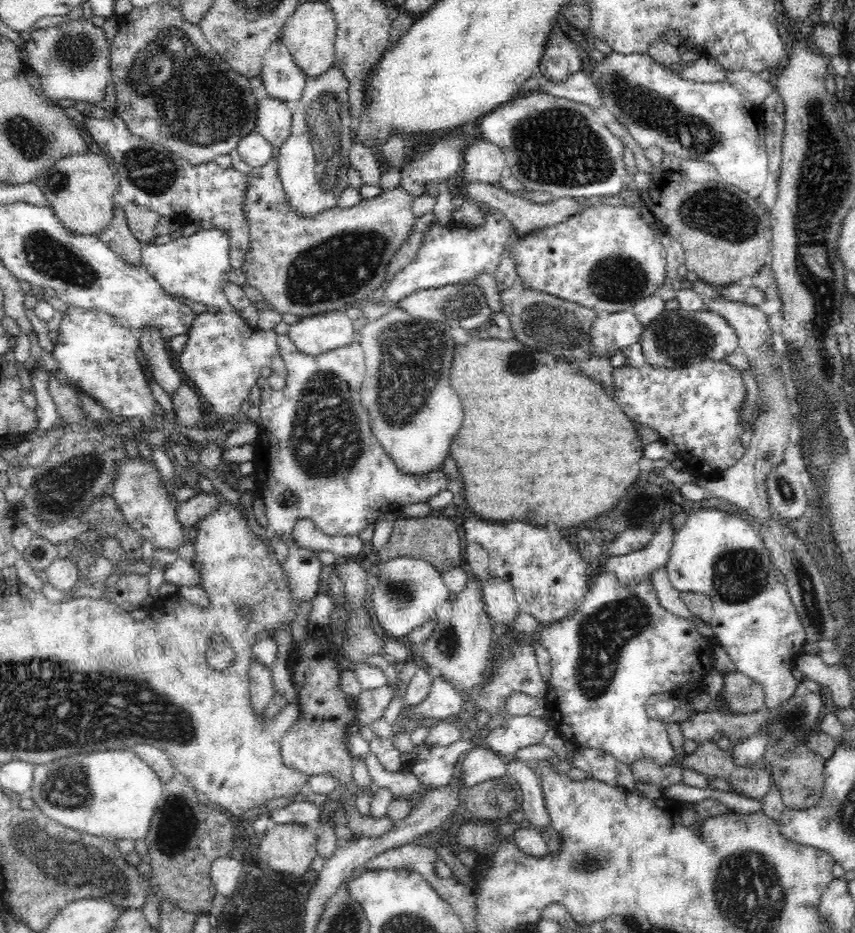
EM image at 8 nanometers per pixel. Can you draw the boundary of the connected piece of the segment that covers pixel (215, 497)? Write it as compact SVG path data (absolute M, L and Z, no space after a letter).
M217 492L196 493L193 498L176 507L178 523L182 527L196 526L222 504L221 500L222 498Z

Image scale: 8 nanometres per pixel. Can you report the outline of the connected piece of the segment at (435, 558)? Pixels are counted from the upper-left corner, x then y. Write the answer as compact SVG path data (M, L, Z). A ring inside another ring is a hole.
M398 514L390 539L386 544L383 544L376 555L384 561L388 561L392 557L420 558L420 560L431 562L436 566L436 570L443 574L452 568L464 566L460 534L458 534L456 527L450 518L434 518L430 514L424 518L405 518Z

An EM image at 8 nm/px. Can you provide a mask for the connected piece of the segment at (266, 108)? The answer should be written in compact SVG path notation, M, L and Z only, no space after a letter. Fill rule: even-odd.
M278 98L257 100L255 130L280 149L291 132L293 112L293 105Z

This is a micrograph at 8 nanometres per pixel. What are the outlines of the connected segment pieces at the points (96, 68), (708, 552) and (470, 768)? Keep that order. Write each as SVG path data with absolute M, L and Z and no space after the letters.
M74 20L68 24L44 28L32 32L32 38L26 42L28 67L38 73L42 81L42 95L50 96L55 103L62 103L62 98L82 100L98 104L106 94L106 88L112 70L108 68L108 40L102 28L96 28L90 20Z
M723 506L695 510L675 534L666 568L669 582L678 592L707 593L711 597L713 615L709 626L720 646L736 665L736 672L762 684L765 698L761 710L774 711L786 704L796 692L798 681L792 676L792 670L796 668L796 658L804 653L806 634L787 585L776 579L778 571L771 562L770 552L752 523L740 518L740 515L729 514Z
M474 747L466 752L461 764L461 776L458 780L468 788L508 774L506 758L482 747Z

